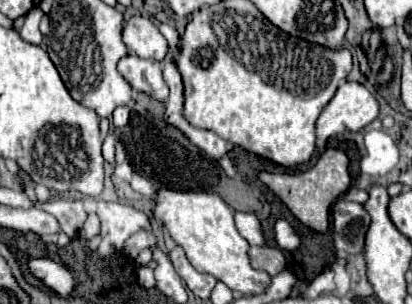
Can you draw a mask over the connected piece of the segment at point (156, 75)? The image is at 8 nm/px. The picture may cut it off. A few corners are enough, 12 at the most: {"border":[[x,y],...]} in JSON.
{"border":[[135,54],[119,60],[133,93],[165,102],[161,62]]}

